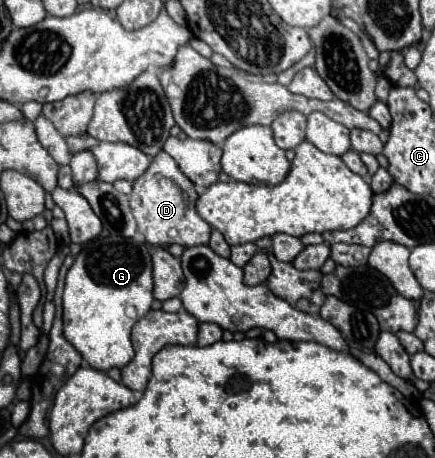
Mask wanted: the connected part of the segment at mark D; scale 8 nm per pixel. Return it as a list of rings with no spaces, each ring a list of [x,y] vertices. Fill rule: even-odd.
[[[159,151],[149,169],[133,181],[133,191],[129,195],[129,207],[137,221],[137,231],[145,235],[147,243],[169,247],[179,243],[183,247],[207,245],[211,237],[211,225],[199,217],[195,211],[197,191],[195,185],[181,173],[175,159],[165,151]]]

